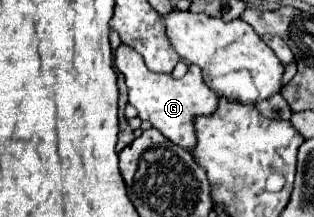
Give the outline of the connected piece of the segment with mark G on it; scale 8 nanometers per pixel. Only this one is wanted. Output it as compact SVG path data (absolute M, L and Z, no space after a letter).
M120 45L116 49L116 67L124 73L128 87L128 101L138 109L138 117L142 121L150 121L152 127L156 127L166 139L170 139L178 147L192 151L192 147L196 147L196 133L194 133L196 117L212 115L220 99L202 81L200 67L190 65L188 73L182 79L172 79L172 75L164 73L150 73L144 65L142 55L128 45Z

